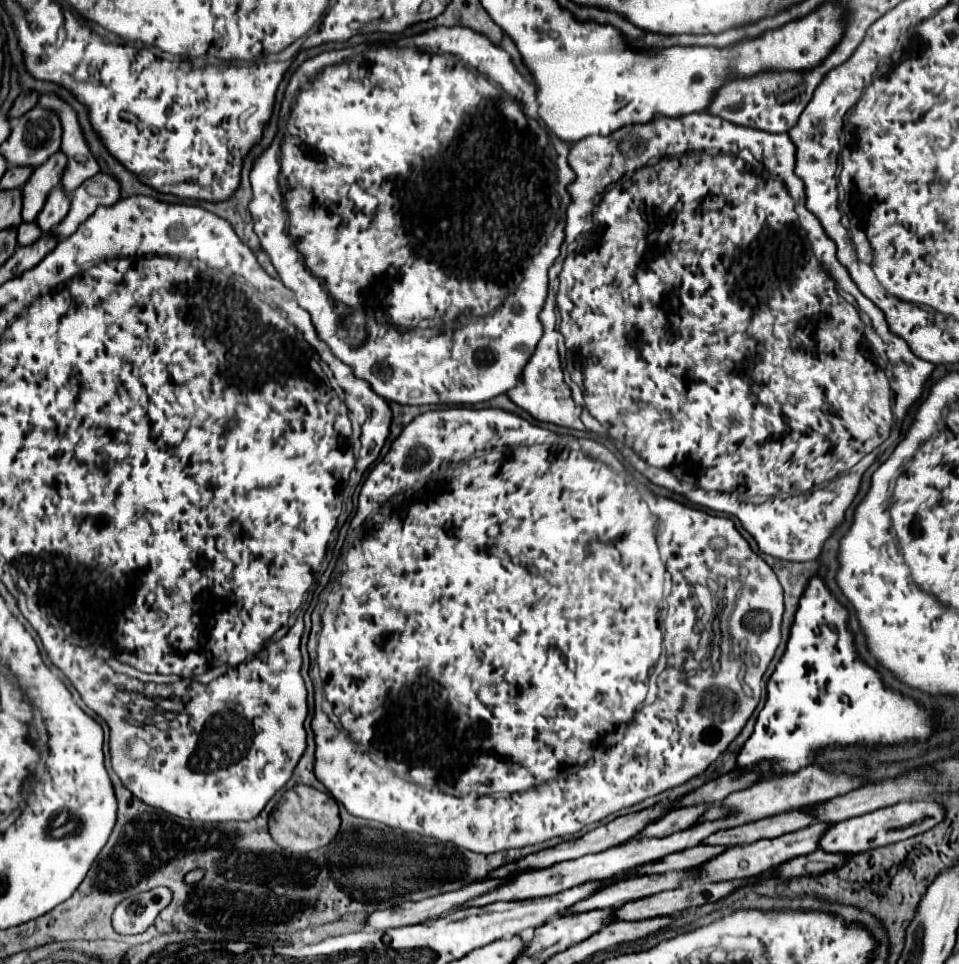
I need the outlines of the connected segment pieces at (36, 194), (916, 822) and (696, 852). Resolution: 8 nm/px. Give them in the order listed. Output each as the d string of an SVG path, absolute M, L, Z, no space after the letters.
M56 152L46 164L38 166L38 170L32 172L28 182L22 186L22 222L36 220L46 202L46 196L60 182L64 168L66 156L62 152Z
M930 800L900 802L894 806L886 806L886 808L828 826L828 830L818 840L818 848L830 854L858 854L862 850L888 846L888 844L912 838L916 834L922 834L930 830L932 826L936 826L940 820L942 820L942 808L938 806L938 802L930 802Z
M694 846L688 850L680 850L674 854L668 854L666 858L658 860L658 862L650 862L644 866L636 866L632 870L628 870L626 878L638 878L638 876L652 876L652 874L666 874L666 872L674 872L674 870L688 870L688 868L696 868L700 866L700 862L710 860L710 856L720 854L722 848L716 846Z

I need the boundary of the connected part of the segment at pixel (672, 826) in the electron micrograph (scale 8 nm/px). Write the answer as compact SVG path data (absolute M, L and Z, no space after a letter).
M694 806L694 808L682 808L682 810L674 810L666 816L660 816L658 820L650 822L648 828L640 834L636 834L636 840L642 838L650 838L650 836L670 836L674 832L680 832L684 828L690 826L690 822L694 822L694 818L698 818L698 814L702 814L702 810L706 810L706 806Z

